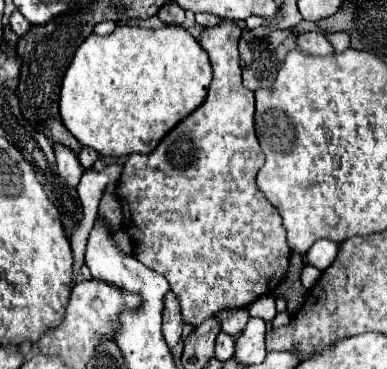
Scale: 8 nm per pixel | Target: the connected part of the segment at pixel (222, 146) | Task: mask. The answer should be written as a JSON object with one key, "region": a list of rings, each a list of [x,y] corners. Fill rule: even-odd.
{"region":[[[222,19],[218,25],[202,29],[198,43],[208,53],[210,63],[212,63],[212,71],[214,71],[214,79],[212,79],[212,85],[208,89],[206,101],[194,113],[190,113],[182,123],[178,123],[174,127],[174,131],[170,131],[152,153],[148,153],[148,155],[130,155],[126,165],[124,165],[124,173],[118,181],[118,197],[120,197],[122,213],[124,213],[124,229],[128,231],[132,241],[136,239],[134,257],[138,261],[142,261],[146,267],[158,271],[160,275],[164,275],[168,279],[172,291],[180,299],[184,323],[190,323],[190,325],[200,325],[202,321],[210,319],[214,313],[218,313],[222,309],[248,307],[258,297],[270,295],[278,287],[278,283],[286,277],[288,261],[290,261],[290,247],[286,243],[286,231],[280,223],[280,213],[274,209],[274,205],[256,187],[256,173],[264,165],[264,153],[262,153],[262,149],[258,145],[258,139],[256,139],[256,133],[254,133],[254,93],[242,85],[242,69],[240,69],[240,55],[238,55],[240,35],[242,35],[242,29],[236,25],[236,21],[230,21],[230,19]]]}

